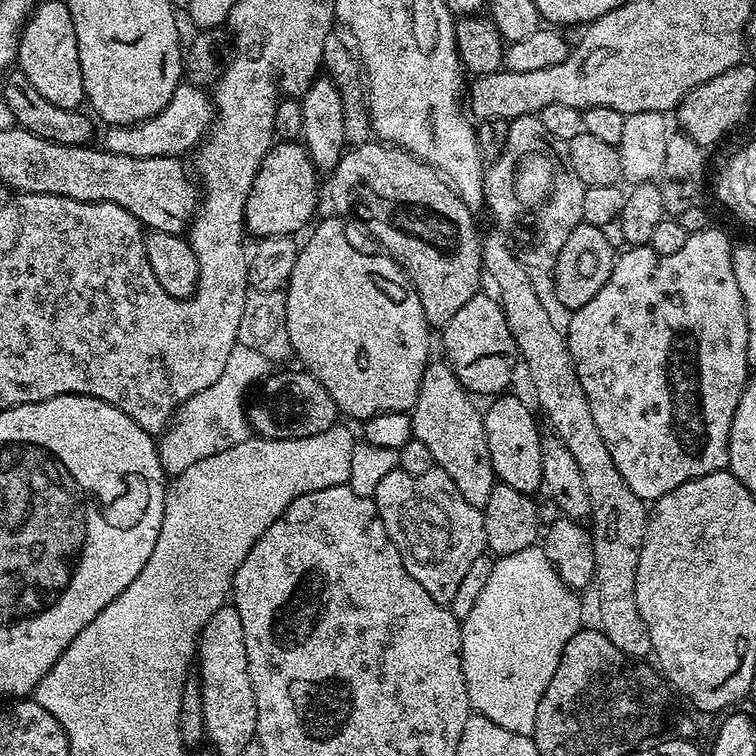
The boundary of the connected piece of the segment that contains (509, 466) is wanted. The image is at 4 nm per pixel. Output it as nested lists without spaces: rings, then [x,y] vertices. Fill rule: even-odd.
[[[508,395],[495,397],[489,403],[492,405],[488,409],[485,407],[482,412],[490,462],[499,483],[514,486],[514,490],[536,494],[541,491],[542,482],[542,432],[536,429],[536,420],[531,410],[518,397]]]

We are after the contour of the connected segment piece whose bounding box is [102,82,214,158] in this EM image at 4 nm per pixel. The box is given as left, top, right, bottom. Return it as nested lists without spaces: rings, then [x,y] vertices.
[[[182,82],[174,90],[170,102],[158,110],[148,120],[140,124],[113,124],[105,127],[102,147],[105,152],[133,156],[134,158],[150,158],[151,156],[183,157],[183,152],[191,153],[200,141],[208,135],[214,119],[214,100],[205,89],[195,84]]]

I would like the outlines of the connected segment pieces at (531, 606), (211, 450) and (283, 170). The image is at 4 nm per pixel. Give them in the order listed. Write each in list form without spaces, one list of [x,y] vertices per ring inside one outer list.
[[[533,546],[526,550],[518,550],[518,554],[499,557],[493,563],[490,570],[490,579],[486,587],[482,589],[482,595],[478,602],[474,602],[474,610],[466,614],[460,626],[460,637],[462,638],[462,674],[466,678],[466,690],[472,703],[472,712],[490,718],[490,722],[503,726],[506,730],[514,730],[514,734],[531,736],[534,730],[534,718],[538,718],[538,702],[542,702],[542,694],[546,694],[546,686],[550,686],[550,678],[554,678],[554,670],[558,670],[558,662],[562,658],[562,650],[566,650],[566,642],[574,638],[574,634],[582,627],[580,621],[580,600],[575,591],[562,580],[558,570],[551,564],[550,558],[546,558],[543,547]]]
[[[237,343],[234,350],[230,350],[230,359],[226,361],[226,370],[222,370],[222,378],[218,378],[214,386],[194,394],[181,404],[172,423],[159,437],[160,461],[165,477],[182,474],[182,470],[194,466],[194,462],[202,462],[202,458],[210,458],[210,454],[218,454],[249,439],[250,425],[244,408],[244,395],[251,384],[259,385],[269,375],[268,367],[270,361],[247,346]]]
[[[295,140],[273,143],[266,158],[262,158],[262,166],[258,166],[258,174],[246,198],[245,229],[249,233],[253,232],[256,238],[295,237],[296,232],[303,233],[313,223],[312,215],[316,212],[316,199],[319,198],[320,192],[322,196],[322,180],[319,178],[321,179],[316,164],[308,157],[303,143]]]

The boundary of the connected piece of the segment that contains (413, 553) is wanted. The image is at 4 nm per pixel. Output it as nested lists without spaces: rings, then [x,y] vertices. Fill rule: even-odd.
[[[435,466],[426,470],[426,474],[406,474],[399,470],[386,474],[374,499],[378,514],[386,526],[386,534],[390,534],[394,546],[398,546],[402,562],[406,570],[410,570],[410,578],[414,578],[414,582],[418,582],[418,586],[422,586],[422,590],[434,598],[434,602],[451,605],[466,569],[474,563],[474,558],[485,555],[483,511],[470,506],[470,502],[462,498],[458,486],[454,486],[450,474]]]

